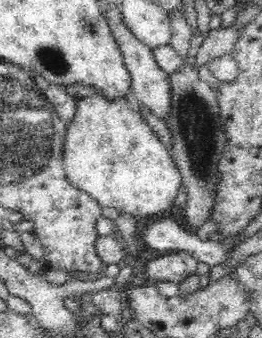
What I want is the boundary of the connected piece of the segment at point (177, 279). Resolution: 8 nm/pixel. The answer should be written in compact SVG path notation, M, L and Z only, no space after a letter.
M177 251L147 261L144 272L155 281L179 284L196 274L198 263L188 253Z

